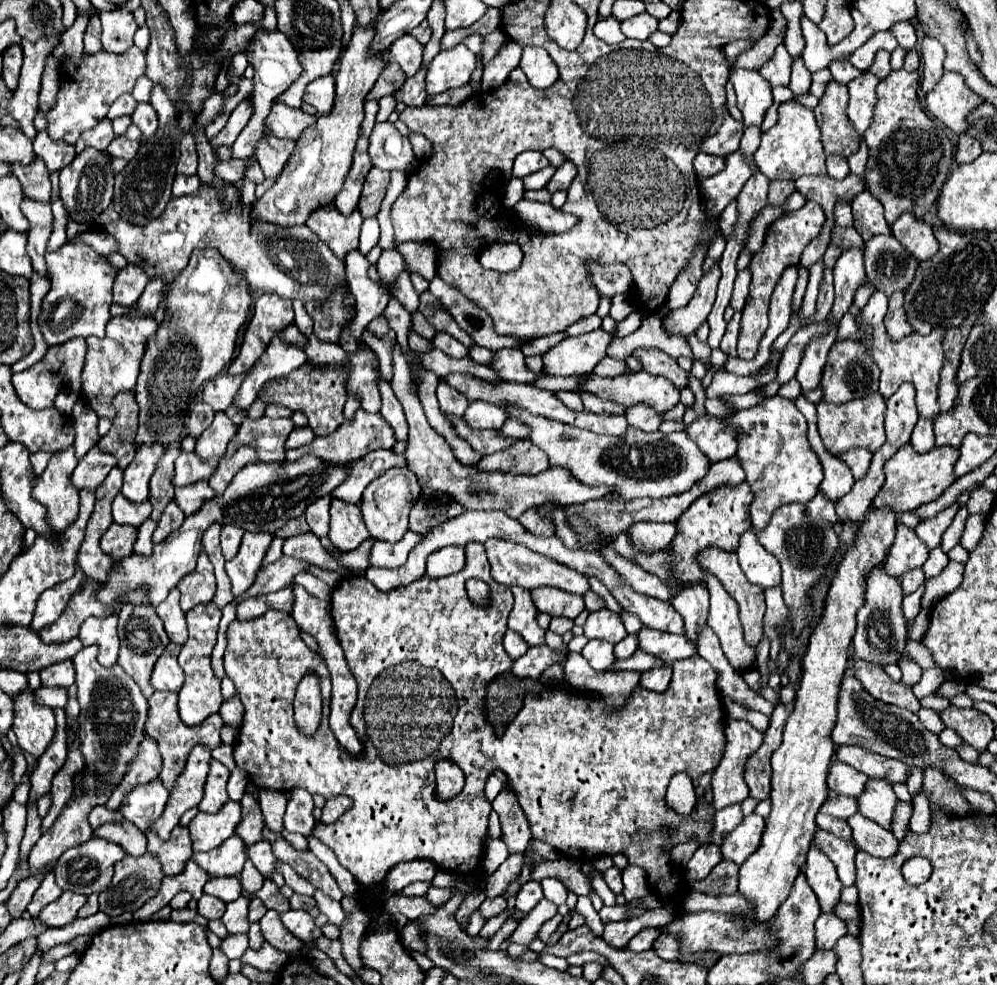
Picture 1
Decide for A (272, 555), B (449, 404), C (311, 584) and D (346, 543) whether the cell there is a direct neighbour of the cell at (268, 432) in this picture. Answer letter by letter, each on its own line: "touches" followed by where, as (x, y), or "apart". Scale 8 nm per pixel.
A: apart
B: apart
C: apart
D: apart

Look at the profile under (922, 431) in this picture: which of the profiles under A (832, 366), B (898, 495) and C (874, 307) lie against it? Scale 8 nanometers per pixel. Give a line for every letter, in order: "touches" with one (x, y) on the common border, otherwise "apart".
A: apart
B: touches (921, 452)
C: touches (926, 417)

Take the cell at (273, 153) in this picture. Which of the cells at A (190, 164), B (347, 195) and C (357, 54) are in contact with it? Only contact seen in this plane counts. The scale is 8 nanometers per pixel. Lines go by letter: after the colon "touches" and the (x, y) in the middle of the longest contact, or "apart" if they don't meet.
A: apart
B: apart
C: touches (287, 160)

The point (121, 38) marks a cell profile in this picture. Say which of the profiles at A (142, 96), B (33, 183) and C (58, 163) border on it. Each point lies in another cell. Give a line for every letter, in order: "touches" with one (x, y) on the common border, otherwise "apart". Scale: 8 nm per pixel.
A: apart
B: apart
C: apart

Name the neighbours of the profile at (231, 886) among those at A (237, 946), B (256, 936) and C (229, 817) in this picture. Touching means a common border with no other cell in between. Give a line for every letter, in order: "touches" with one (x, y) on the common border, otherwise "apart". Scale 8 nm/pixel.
A: apart
B: apart
C: apart

